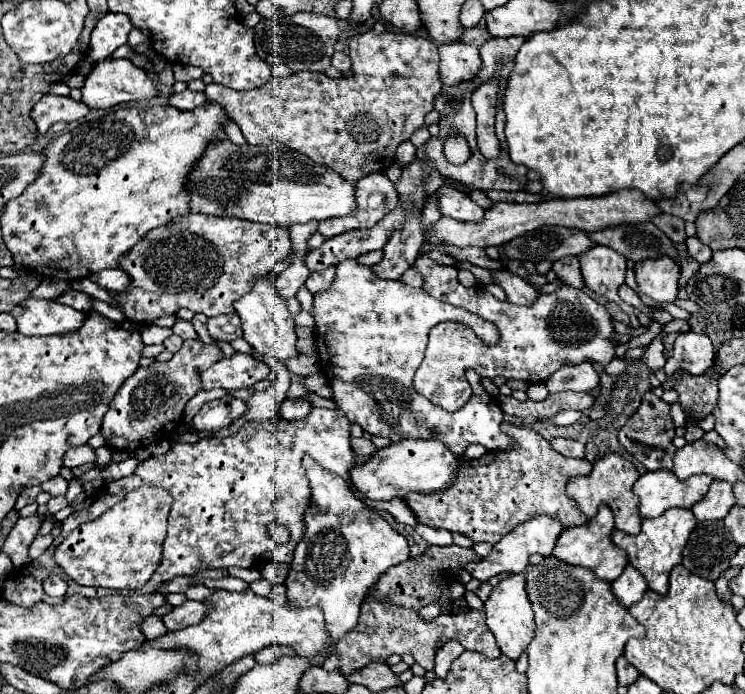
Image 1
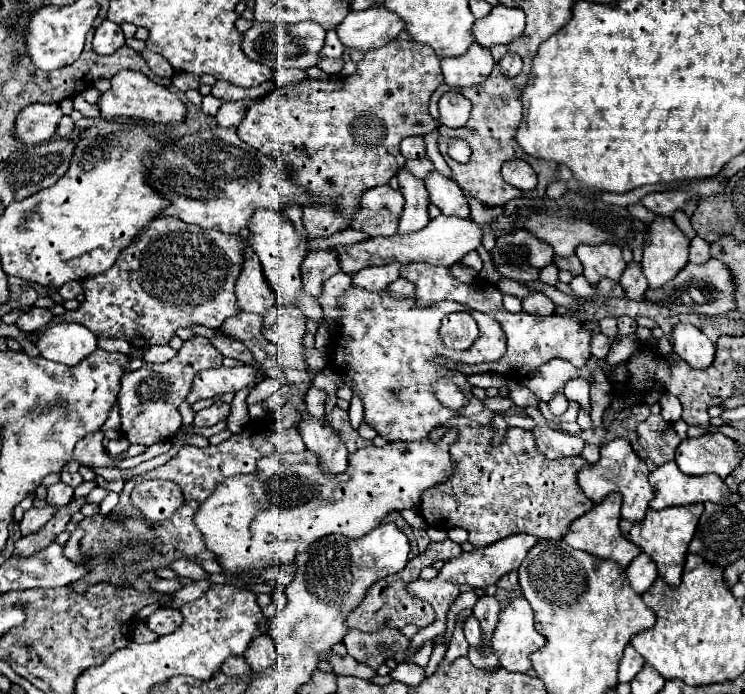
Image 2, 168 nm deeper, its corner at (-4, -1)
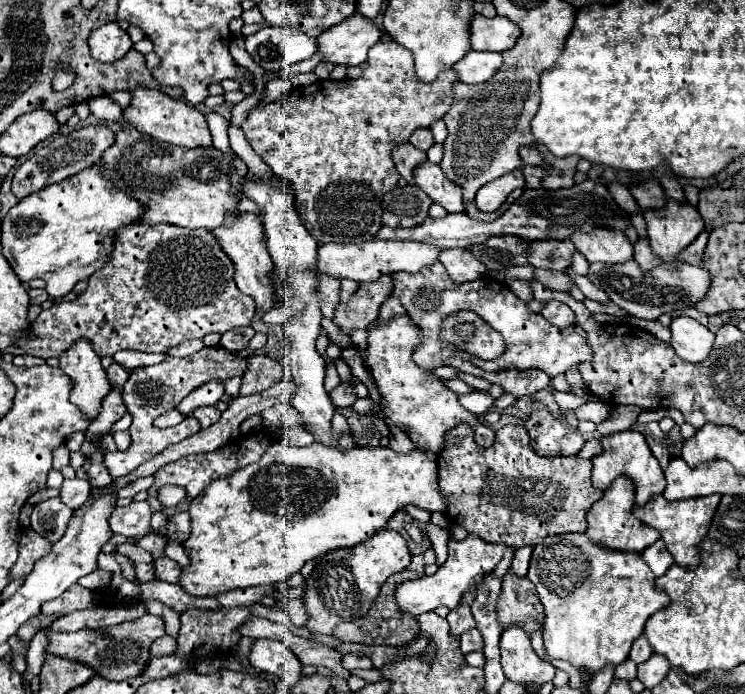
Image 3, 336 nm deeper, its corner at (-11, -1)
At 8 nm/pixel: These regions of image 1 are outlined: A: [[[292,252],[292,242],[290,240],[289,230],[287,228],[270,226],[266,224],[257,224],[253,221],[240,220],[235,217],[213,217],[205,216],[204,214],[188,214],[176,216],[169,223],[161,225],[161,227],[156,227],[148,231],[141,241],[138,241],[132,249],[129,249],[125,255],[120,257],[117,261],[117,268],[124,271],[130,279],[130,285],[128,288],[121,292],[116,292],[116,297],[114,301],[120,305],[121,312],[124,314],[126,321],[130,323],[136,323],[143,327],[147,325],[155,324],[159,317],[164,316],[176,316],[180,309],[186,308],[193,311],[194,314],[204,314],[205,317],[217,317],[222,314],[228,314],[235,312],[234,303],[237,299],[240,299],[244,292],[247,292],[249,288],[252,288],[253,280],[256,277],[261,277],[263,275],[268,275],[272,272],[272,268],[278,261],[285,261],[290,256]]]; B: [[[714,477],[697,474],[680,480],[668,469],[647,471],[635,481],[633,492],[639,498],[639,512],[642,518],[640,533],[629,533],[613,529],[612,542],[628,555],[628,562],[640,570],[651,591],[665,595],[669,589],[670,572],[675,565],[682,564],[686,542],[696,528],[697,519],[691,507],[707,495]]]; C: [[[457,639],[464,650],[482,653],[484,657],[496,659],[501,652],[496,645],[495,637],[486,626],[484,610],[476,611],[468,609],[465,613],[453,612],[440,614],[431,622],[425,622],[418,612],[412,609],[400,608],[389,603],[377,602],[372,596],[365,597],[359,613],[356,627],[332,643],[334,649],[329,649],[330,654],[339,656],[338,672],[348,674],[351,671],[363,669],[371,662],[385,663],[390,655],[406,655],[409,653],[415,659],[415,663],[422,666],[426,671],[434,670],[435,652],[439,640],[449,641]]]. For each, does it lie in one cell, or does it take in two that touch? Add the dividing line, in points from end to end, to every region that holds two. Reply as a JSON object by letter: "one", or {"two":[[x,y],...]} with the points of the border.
{"A":"one","B":{"two":[[690,509],[672,507],[667,508],[655,517],[643,518]]},"C":"one"}

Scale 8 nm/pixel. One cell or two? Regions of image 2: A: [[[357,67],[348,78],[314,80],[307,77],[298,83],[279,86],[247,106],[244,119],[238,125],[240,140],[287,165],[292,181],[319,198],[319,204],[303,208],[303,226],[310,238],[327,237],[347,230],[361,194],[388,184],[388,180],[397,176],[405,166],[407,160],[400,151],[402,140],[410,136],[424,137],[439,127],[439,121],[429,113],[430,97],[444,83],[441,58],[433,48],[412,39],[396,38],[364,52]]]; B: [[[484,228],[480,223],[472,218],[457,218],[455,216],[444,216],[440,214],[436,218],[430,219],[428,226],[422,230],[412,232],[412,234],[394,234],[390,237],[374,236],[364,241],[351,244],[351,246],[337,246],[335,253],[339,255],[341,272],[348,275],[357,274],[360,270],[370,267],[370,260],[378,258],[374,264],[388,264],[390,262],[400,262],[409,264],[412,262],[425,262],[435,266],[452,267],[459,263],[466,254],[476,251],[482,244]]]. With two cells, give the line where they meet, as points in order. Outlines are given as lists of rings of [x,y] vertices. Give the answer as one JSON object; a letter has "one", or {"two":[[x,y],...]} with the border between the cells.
{"A":"one","B":"one"}

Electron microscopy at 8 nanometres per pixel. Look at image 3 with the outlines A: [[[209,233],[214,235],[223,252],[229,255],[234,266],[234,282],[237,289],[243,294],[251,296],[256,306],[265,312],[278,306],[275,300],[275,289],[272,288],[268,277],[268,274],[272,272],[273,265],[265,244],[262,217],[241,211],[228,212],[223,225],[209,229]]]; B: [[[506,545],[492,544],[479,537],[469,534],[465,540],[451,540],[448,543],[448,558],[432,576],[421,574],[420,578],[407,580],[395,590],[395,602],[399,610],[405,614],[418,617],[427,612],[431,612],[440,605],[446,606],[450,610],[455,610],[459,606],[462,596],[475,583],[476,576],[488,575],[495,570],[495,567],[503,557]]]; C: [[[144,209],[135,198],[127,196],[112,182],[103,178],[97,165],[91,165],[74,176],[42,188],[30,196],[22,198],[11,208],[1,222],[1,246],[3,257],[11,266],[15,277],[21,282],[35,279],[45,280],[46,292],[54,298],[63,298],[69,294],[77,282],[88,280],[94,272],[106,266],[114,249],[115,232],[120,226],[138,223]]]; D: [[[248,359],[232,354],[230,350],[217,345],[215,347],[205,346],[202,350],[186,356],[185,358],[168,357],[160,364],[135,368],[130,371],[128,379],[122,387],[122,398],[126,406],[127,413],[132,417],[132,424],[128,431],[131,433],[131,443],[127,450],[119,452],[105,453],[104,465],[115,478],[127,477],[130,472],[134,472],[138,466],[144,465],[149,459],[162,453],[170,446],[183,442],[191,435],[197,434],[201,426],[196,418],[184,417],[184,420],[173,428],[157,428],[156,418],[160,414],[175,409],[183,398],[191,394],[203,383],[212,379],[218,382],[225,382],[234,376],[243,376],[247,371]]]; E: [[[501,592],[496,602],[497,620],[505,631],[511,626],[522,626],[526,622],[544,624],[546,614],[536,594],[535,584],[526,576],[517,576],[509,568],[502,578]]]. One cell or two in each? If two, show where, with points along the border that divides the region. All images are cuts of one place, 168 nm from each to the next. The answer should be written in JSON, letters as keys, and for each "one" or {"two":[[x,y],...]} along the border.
{"A":"one","B":"one","C":"one","D":"one","E":"one"}

